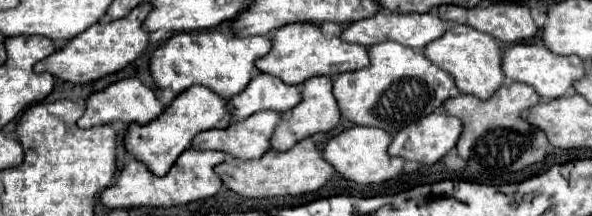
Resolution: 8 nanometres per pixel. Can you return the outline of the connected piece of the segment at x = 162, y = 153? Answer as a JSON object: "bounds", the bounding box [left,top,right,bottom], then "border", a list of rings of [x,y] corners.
{"bounds":[125,86,233,176],"border":[[[191,86],[185,92],[181,92],[171,106],[165,108],[163,116],[159,120],[151,120],[147,124],[131,124],[125,136],[125,148],[135,154],[135,158],[145,160],[145,164],[155,172],[157,176],[163,176],[171,170],[171,164],[191,146],[193,138],[211,128],[227,128],[233,122],[231,112],[227,110],[227,100],[219,94],[215,94],[209,88],[203,86]]]}

